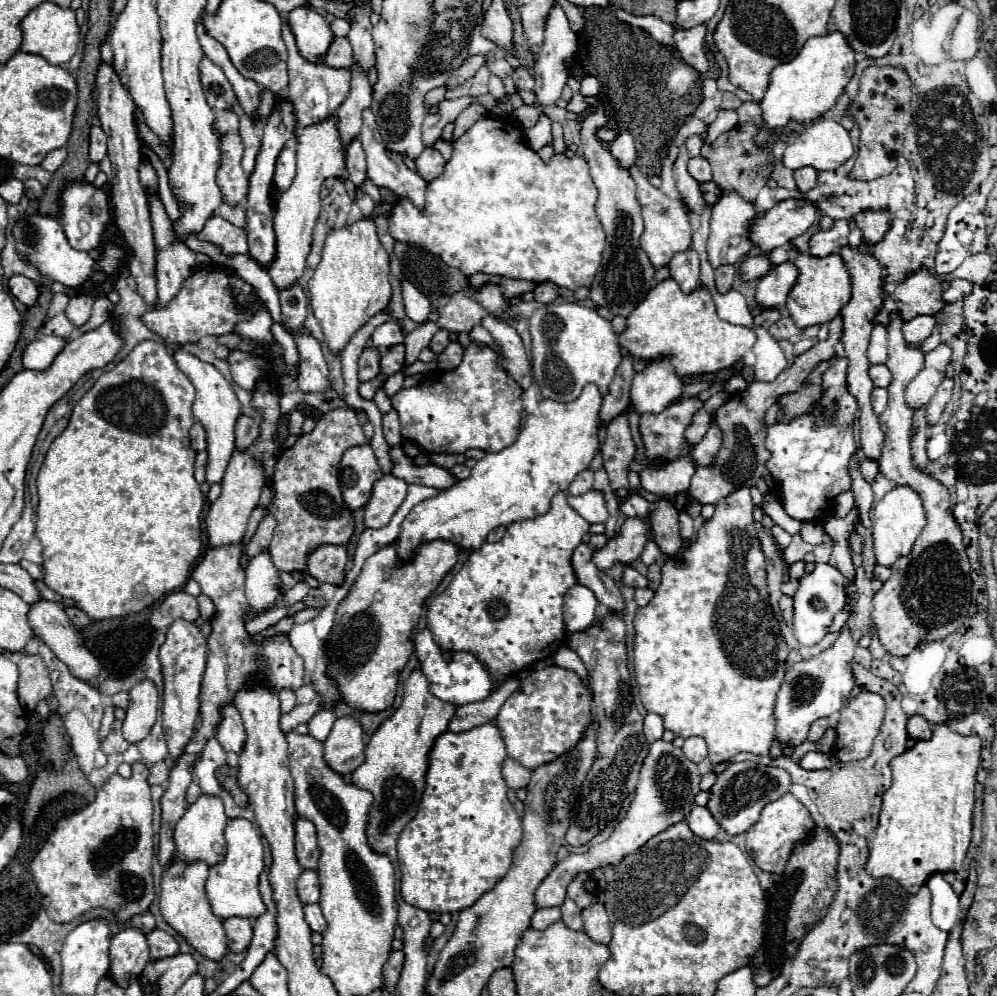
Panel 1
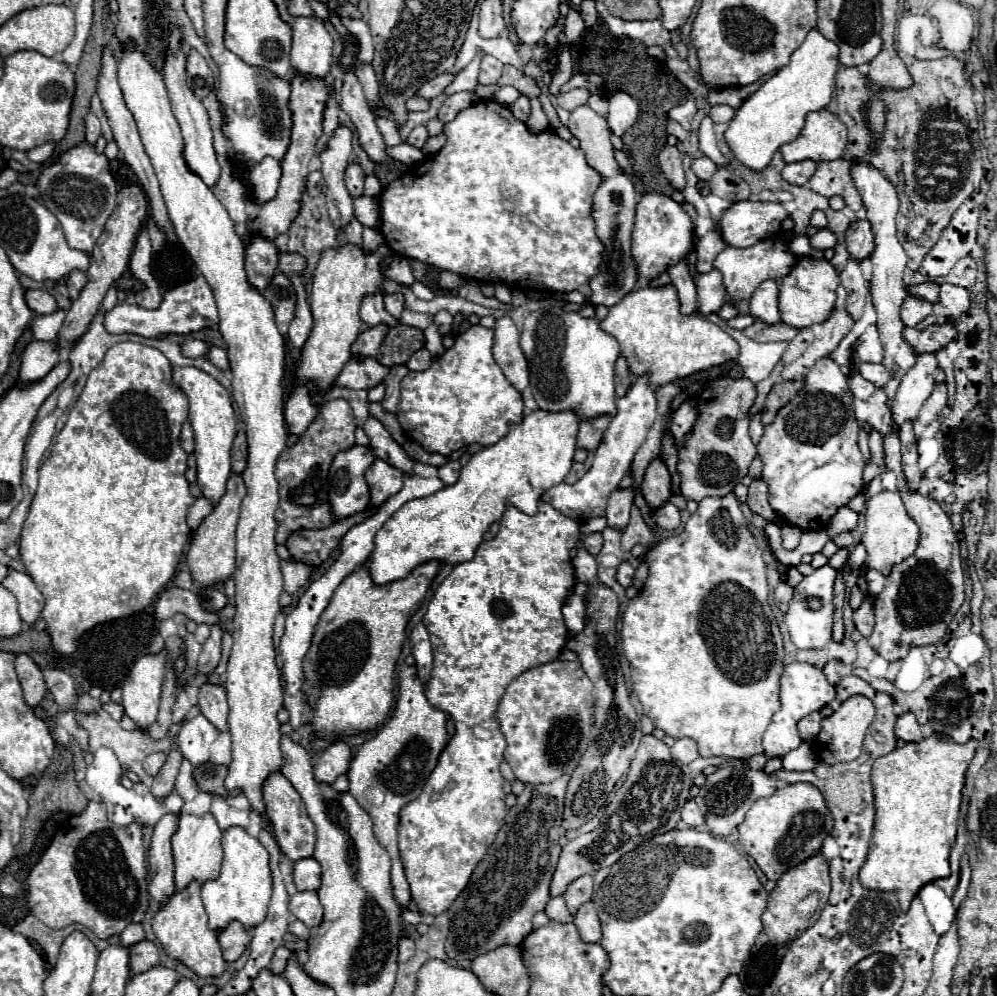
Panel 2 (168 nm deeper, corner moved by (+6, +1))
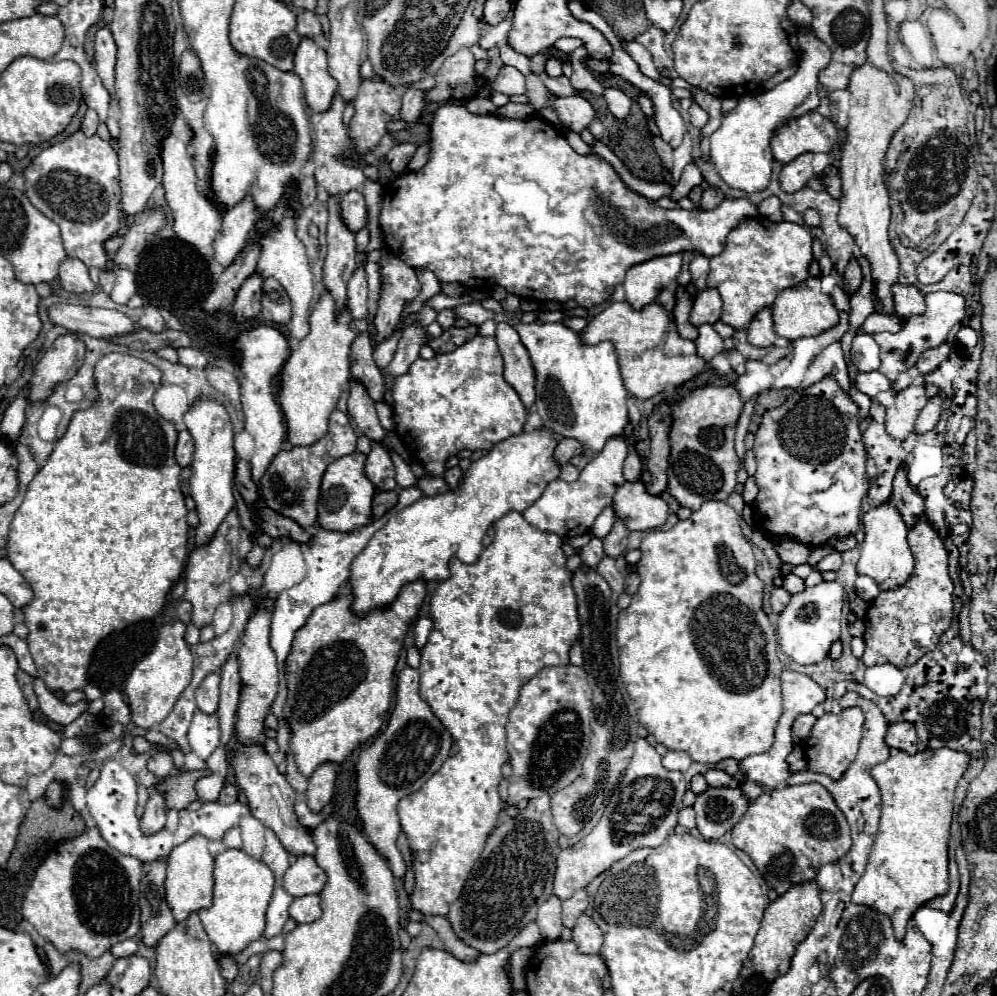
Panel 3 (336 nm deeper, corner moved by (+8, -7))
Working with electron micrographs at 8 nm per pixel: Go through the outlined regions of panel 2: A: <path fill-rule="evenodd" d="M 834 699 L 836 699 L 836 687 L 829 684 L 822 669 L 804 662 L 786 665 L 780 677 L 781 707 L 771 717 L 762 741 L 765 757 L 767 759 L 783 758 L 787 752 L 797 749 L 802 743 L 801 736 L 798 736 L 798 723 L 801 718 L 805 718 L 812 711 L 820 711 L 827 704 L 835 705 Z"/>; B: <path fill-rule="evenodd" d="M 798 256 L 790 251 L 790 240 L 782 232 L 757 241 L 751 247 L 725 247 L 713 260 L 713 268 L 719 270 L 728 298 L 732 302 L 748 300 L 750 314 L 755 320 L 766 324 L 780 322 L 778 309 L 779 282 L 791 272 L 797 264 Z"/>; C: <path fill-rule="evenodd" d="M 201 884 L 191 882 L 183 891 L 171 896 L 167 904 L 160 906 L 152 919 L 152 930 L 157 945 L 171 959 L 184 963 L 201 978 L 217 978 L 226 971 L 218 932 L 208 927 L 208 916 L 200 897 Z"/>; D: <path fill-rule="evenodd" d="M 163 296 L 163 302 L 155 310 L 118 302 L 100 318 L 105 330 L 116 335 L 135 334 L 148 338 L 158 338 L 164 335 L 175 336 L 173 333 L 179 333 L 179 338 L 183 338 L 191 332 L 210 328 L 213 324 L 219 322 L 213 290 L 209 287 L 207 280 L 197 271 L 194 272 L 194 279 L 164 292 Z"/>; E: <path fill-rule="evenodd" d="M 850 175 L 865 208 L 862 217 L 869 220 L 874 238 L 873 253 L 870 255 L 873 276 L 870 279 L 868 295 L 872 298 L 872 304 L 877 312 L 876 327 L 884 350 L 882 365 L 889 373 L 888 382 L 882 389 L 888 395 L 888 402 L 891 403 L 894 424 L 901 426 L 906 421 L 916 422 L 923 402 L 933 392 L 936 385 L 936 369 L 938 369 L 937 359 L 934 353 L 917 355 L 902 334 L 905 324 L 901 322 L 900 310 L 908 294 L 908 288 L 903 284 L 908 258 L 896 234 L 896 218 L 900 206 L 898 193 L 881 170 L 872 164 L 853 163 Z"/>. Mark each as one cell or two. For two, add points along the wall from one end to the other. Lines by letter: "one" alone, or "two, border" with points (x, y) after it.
A: one
B: two, border (778, 283), (771, 279), (763, 280), (752, 292), (749, 300)
C: one
D: one
E: two, border (918, 355), (915, 362), (904, 373), (891, 402)

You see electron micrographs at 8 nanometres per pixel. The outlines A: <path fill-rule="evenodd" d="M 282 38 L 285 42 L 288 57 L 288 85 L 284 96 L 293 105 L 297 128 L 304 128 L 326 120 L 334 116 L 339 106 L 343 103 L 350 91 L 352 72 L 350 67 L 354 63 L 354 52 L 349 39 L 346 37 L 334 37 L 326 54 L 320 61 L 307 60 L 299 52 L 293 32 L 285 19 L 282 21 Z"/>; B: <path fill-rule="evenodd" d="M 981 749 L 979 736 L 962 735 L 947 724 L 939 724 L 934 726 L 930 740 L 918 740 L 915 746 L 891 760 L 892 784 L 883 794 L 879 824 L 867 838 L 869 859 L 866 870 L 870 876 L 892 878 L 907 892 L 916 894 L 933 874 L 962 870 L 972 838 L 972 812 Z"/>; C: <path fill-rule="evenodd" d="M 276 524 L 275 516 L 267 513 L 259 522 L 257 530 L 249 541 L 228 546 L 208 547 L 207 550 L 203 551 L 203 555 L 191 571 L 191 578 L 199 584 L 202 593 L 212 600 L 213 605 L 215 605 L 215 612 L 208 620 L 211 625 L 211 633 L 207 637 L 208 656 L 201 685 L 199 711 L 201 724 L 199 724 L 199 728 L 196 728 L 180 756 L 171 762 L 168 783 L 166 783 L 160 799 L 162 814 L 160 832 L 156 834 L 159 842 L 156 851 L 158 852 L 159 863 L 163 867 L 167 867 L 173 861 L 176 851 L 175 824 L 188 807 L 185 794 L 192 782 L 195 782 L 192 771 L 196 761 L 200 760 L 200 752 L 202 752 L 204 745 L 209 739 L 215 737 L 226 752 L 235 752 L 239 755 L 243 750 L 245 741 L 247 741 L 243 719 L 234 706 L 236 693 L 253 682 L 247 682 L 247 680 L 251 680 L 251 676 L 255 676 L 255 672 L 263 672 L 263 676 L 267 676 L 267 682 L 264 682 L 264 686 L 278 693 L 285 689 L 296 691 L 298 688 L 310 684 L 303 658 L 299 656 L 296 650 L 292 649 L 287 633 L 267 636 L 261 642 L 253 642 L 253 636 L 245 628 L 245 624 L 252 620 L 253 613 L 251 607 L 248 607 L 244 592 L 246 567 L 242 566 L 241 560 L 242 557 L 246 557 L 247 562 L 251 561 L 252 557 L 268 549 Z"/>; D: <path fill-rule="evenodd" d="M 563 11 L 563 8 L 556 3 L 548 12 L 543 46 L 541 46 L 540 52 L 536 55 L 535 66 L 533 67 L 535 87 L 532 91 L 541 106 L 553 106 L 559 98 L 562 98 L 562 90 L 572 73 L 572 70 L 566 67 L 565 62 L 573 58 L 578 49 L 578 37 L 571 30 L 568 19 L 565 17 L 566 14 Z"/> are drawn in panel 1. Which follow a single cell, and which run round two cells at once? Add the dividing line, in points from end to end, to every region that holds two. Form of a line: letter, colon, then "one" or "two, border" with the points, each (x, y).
A: two, border (319, 61), (333, 67), (343, 66), (349, 68)
B: one
C: two, border (233, 704), (228, 703), (220, 711), (222, 719), (215, 729), (215, 736)
D: one

